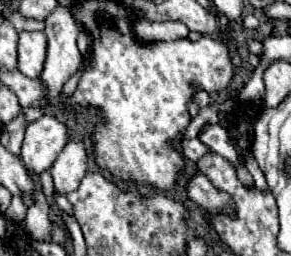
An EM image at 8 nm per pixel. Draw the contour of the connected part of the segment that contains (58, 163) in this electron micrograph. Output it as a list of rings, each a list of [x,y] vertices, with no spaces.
[[[79,140],[67,142],[63,152],[51,166],[55,192],[61,196],[67,196],[69,192],[77,190],[87,172],[87,162],[89,162],[87,146]]]

